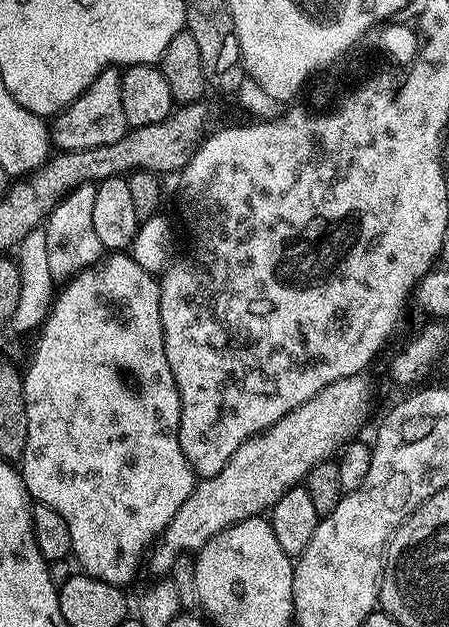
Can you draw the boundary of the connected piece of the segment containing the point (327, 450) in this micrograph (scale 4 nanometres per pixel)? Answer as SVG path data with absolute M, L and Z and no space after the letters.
M357 375L332 382L332 386L326 386L324 390L320 390L320 394L308 398L304 406L289 412L265 432L251 436L214 476L199 479L192 494L188 494L188 502L184 502L184 506L176 510L172 522L168 522L168 526L163 530L160 537L162 545L151 556L149 553L148 562L150 558L151 570L164 572L160 574L169 573L179 557L183 554L197 553L199 548L203 548L213 536L223 532L228 525L269 513L288 489L299 485L305 479L312 466L333 457L350 439L361 433L358 431L365 426L366 414L370 410L370 390L362 379L361 375Z

